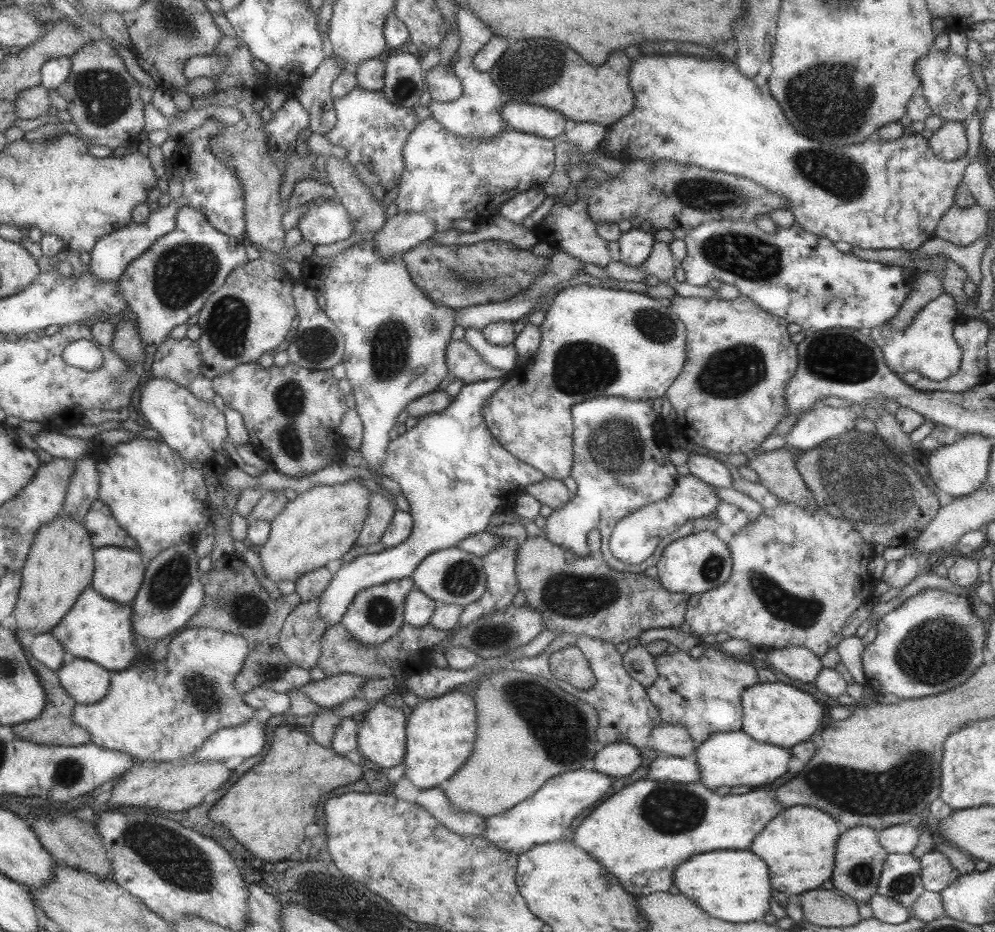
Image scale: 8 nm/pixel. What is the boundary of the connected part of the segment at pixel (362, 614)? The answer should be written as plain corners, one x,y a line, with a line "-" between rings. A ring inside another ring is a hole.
410,576
365,588
349,603
347,611
341,618
341,623
345,630
355,638
356,642
370,646
382,644
393,634
397,634
399,628
404,624
402,615
405,598
414,589
416,589
416,586

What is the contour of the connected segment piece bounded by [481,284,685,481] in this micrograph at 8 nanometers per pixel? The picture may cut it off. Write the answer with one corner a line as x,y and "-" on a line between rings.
579,284
579,286
563,288
563,290
555,292
548,310
545,311
544,319
538,327
539,331
541,331
541,338
539,338
539,346
537,346
534,354
520,366
515,366
510,371
507,371
508,380
504,381
504,384
501,384
499,389
485,400
485,404
481,408
481,415
485,419
487,429
499,441
503,449
515,456
516,459
522,460
525,464
530,464
533,468
540,470
546,478
555,478
562,481
569,476
573,460
572,416
571,410
567,410
567,408
582,400
595,398
595,396
620,396
629,400
655,399
664,396
667,388
675,381
677,374
683,368
685,330
683,323
669,310
669,307
661,305
658,299
639,292
603,288
603,286
589,286
589,284

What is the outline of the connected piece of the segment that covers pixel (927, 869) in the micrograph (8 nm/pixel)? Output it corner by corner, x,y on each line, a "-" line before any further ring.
933,848
918,858
924,890
939,892
960,874
945,856

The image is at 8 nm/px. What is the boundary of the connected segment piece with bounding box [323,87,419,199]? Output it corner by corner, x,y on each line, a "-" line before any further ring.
354,87
347,94
332,102
336,113
336,124
329,133
323,135
334,148
347,149
345,159
360,182
365,184
375,199
387,198
398,184
403,173
402,149
415,129
419,118
413,108
393,105
385,98
384,92
368,91

